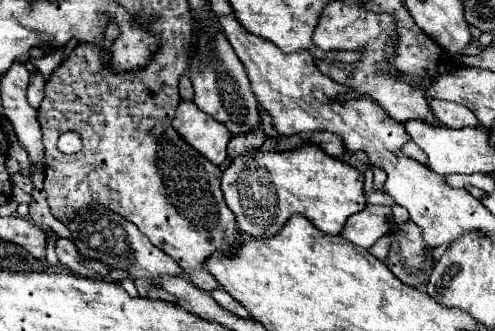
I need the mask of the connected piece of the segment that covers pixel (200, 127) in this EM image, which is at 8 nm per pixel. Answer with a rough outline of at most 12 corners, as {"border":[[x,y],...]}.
{"border":[[194,101],[178,103],[172,125],[214,165],[230,133]]}

